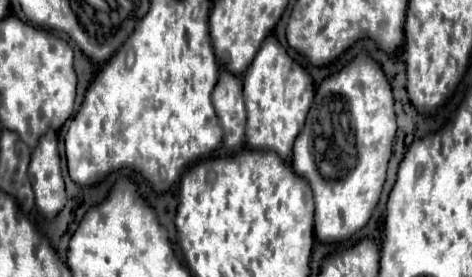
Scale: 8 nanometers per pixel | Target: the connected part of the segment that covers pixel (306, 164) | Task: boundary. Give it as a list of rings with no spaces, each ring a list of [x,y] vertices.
[[[358,53],[342,71],[316,87],[306,123],[292,149],[294,171],[306,177],[314,191],[316,239],[346,241],[370,221],[384,187],[396,129],[392,87],[370,53]]]

